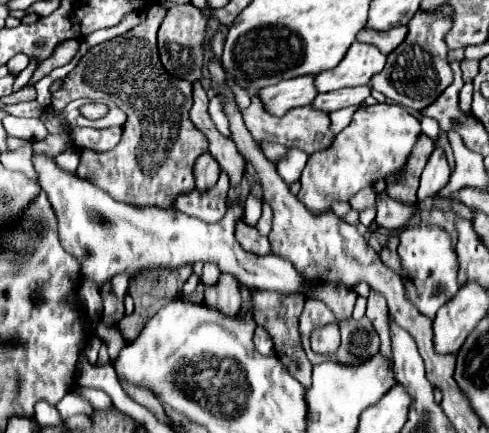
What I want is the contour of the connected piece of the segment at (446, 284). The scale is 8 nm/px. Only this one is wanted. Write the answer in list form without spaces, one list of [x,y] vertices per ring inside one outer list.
[[[438,225],[408,227],[400,233],[398,257],[402,265],[402,277],[406,279],[404,289],[408,293],[408,301],[412,301],[412,305],[416,305],[416,309],[424,313],[428,319],[434,319],[436,311],[460,289],[456,281],[460,265],[450,233],[446,233]]]

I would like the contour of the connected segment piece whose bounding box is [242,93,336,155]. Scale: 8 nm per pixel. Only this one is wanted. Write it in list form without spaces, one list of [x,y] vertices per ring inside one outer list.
[[[252,93],[250,99],[252,99],[252,103],[248,109],[242,111],[242,117],[244,117],[244,123],[248,125],[248,131],[252,133],[252,137],[256,141],[272,141],[272,143],[280,143],[280,145],[290,145],[290,147],[306,151],[308,155],[332,145],[336,135],[330,131],[330,115],[328,113],[318,111],[312,105],[304,105],[298,109],[290,109],[284,117],[276,117],[264,109],[264,105],[256,93]]]

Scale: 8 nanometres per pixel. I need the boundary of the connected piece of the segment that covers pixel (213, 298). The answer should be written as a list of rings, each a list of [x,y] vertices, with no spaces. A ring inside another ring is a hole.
[[[222,273],[220,281],[204,291],[202,305],[208,305],[210,309],[220,309],[220,313],[236,315],[240,309],[238,279],[230,273]]]

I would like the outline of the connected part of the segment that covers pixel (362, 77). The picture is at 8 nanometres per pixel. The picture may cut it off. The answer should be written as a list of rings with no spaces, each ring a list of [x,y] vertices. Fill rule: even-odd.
[[[354,41],[344,59],[334,67],[320,75],[316,75],[316,89],[320,93],[336,91],[344,87],[358,87],[368,85],[372,75],[384,69],[386,57],[374,45],[366,45]]]

